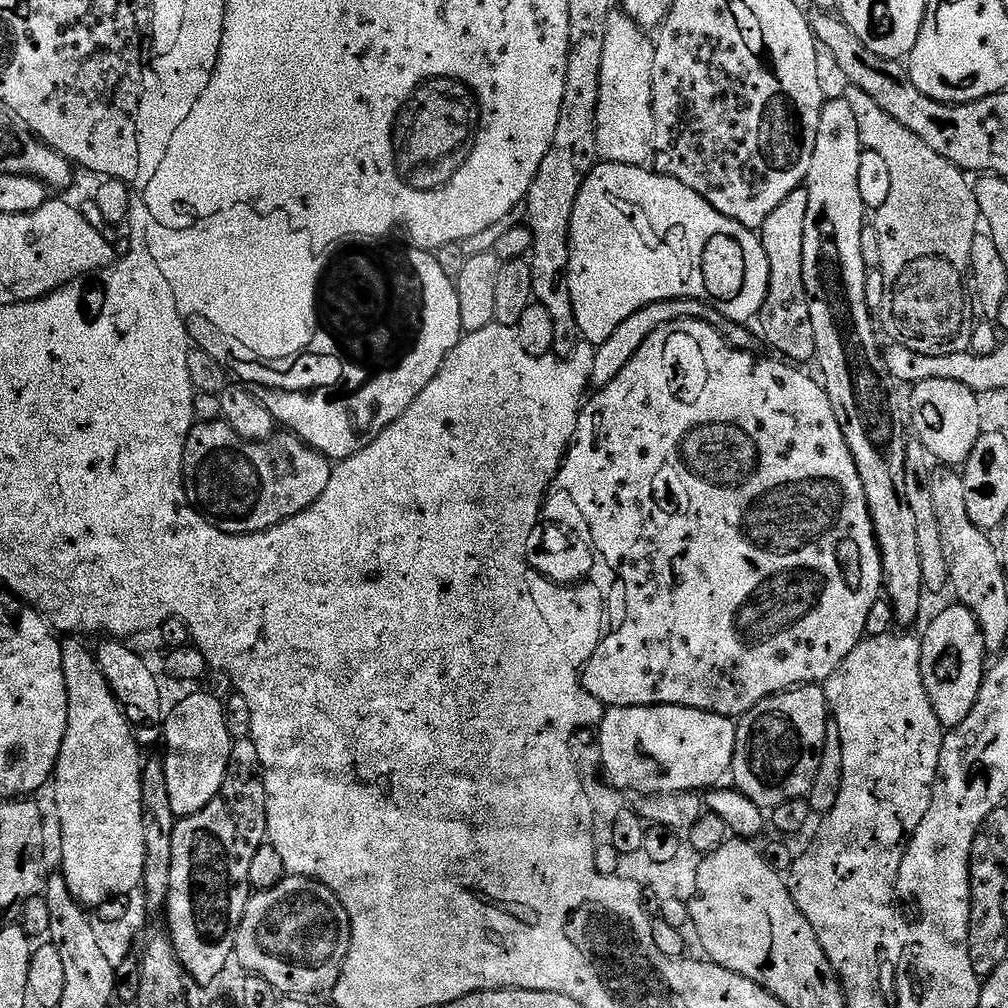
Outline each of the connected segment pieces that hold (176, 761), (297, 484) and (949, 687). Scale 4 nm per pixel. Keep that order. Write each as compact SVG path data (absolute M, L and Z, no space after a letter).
M207 690L192 692L173 708L171 705L163 721L162 759L166 770L166 791L170 794L170 810L174 810L177 818L198 814L222 790L233 741L226 730L224 703L219 695Z
M223 419L193 423L184 451L189 502L217 528L236 536L264 532L318 502L330 483L333 467L333 461L297 436L276 434L270 440L243 440Z
M952 602L949 608L942 609L922 635L920 665L926 694L930 698L930 706L934 706L934 714L938 714L938 722L946 730L956 728L964 721L966 714L974 710L986 671L984 656L984 636L976 616L959 602Z

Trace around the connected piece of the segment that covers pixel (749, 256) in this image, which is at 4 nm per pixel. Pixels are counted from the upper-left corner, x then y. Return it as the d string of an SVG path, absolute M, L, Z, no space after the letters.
M600 162L586 182L582 182L582 190L578 190L578 202L574 202L574 214L570 218L568 289L581 337L598 346L630 314L663 300L701 300L739 324L755 321L770 286L770 262L759 235L714 210L690 186L648 170L634 164Z

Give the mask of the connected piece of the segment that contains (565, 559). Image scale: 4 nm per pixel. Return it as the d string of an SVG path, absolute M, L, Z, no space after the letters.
M571 506L556 511L553 516L552 532L548 532L540 540L545 525L538 523L528 535L526 546L526 570L532 570L538 574L540 580L546 584L558 588L558 590L573 589L575 587L588 588L588 564L608 564L607 556L600 552L595 533L588 518L574 511Z

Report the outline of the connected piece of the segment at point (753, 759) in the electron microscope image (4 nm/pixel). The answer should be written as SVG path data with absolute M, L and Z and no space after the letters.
M815 684L790 688L787 692L780 692L758 702L758 706L751 708L745 716L739 717L736 726L736 749L730 773L734 788L763 810L777 808L782 802L807 797L814 786L814 774L818 774L818 762L826 742L829 723L828 699L824 697L823 687Z

